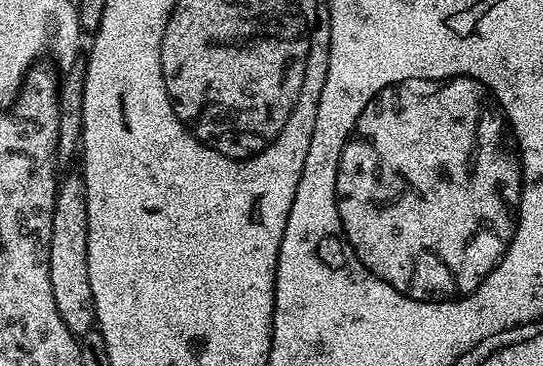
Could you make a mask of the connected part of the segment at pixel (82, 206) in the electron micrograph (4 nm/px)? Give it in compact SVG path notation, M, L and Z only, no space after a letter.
M66 174L56 186L53 227L50 231L50 283L57 311L72 334L82 337L96 326L95 300L89 287L88 207L80 174Z

